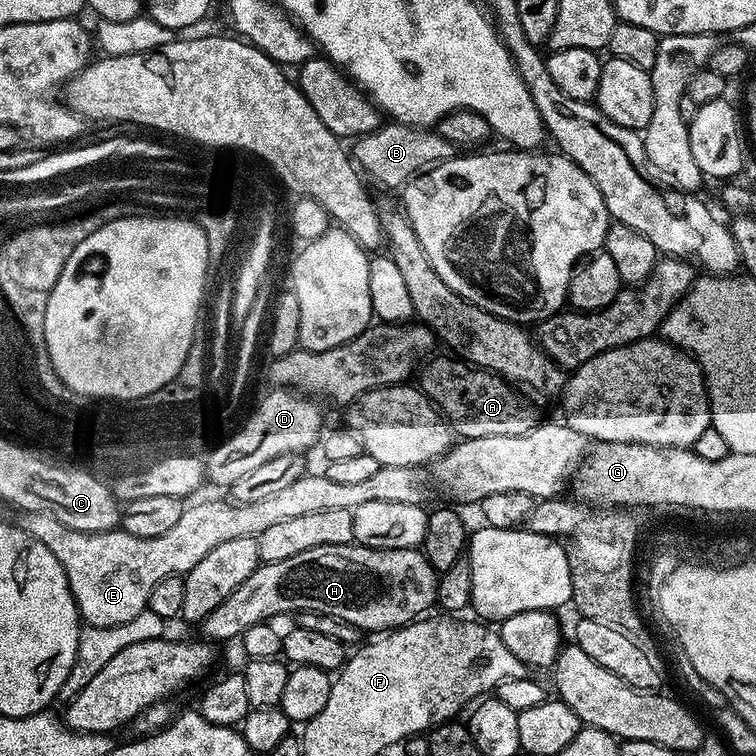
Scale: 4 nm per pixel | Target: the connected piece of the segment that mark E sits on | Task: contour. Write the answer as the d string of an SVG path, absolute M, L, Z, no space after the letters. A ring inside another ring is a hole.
M382 464L375 474L367 480L357 483L339 483L331 481L326 474L312 476L306 474L298 478L298 482L290 482L283 490L261 498L259 502L237 504L224 500L204 500L201 504L189 503L184 509L182 518L178 518L176 525L166 534L158 534L158 538L138 538L134 534L123 530L111 532L79 532L68 528L58 518L41 512L21 511L19 531L28 533L31 539L42 542L46 550L54 558L58 558L60 570L68 579L68 590L74 598L76 609L80 611L81 621L89 628L105 628L106 626L122 626L122 622L130 622L137 614L142 614L148 607L150 593L154 586L162 582L167 576L179 576L189 572L201 558L206 558L214 546L221 542L231 542L233 538L259 537L262 530L274 526L278 522L287 522L289 518L299 518L301 514L318 514L322 510L355 510L366 502L410 502L423 505L428 496L428 488L424 485L424 476L419 467L386 466Z

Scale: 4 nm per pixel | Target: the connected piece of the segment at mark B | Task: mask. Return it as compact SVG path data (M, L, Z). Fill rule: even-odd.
M395 122L381 123L380 127L370 134L355 137L353 144L356 145L351 145L350 155L357 169L369 181L372 179L378 187L396 188L396 190L403 189L408 181L422 172L427 172L436 164L451 160L458 152L455 144L442 138L431 127L418 128Z

